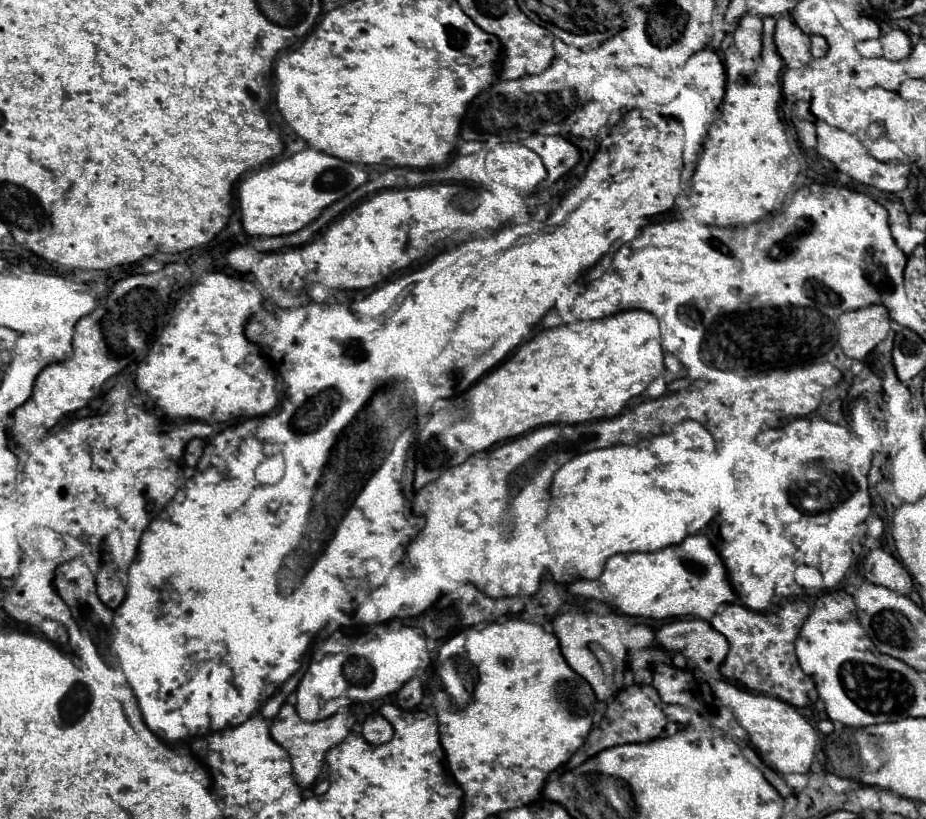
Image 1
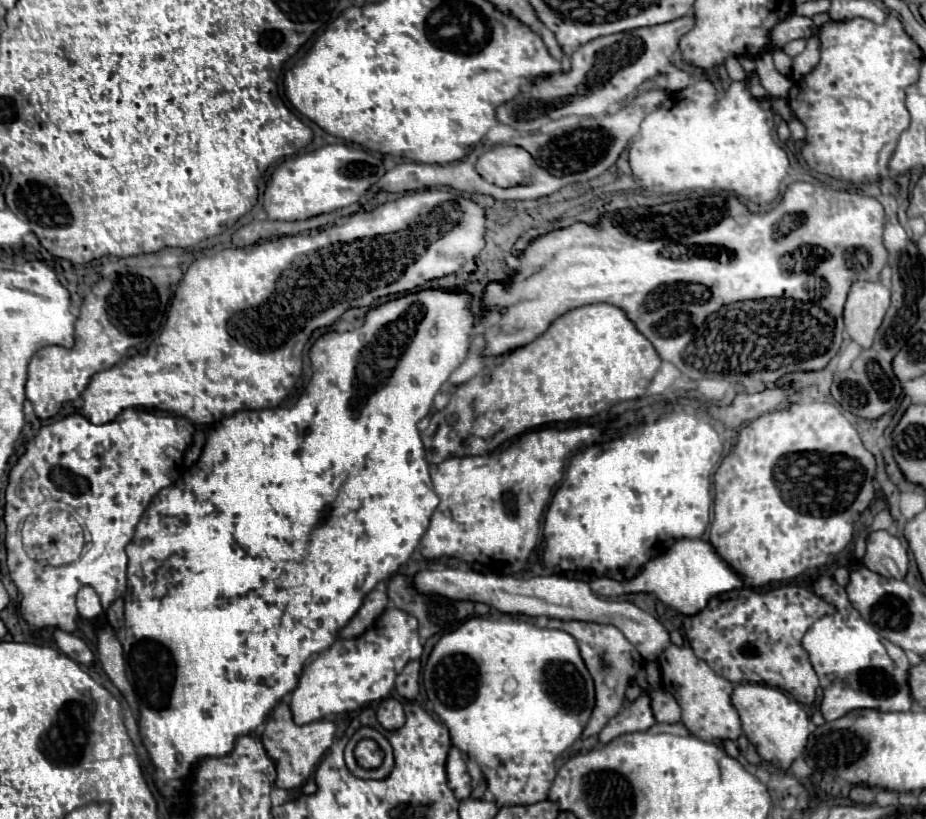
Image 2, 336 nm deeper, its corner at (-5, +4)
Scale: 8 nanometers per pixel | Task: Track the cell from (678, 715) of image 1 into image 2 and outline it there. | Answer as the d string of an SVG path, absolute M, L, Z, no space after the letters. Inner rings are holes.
M651 690L651 710L659 724L675 724L681 720L681 708L677 706L673 694L665 690Z

